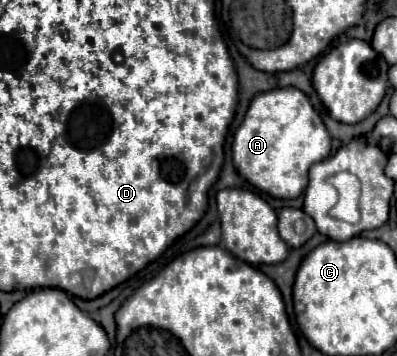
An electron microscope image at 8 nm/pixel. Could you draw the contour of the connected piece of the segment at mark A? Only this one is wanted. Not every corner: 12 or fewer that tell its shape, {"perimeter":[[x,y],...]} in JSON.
{"perimeter":[[308,96],[252,98],[234,166],[274,198],[298,198],[330,134]]}

